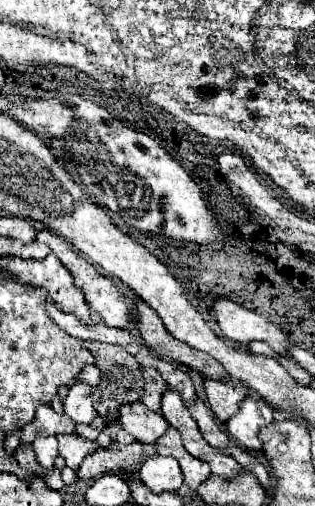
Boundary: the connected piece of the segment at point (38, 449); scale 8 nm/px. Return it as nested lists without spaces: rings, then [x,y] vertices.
[[[36,438],[34,440],[34,452],[38,464],[44,468],[46,474],[54,470],[54,460],[58,458],[58,442],[56,438]]]

